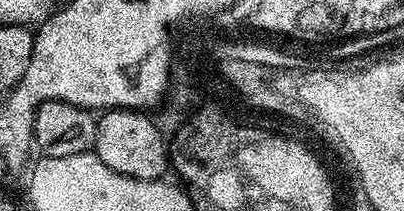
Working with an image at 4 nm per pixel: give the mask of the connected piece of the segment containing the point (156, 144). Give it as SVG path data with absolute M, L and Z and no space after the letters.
M112 108L103 111L97 117L98 129L92 149L94 155L108 166L108 170L116 170L116 174L124 174L137 180L160 180L168 172L168 140L159 130L155 121L145 111L132 108Z

